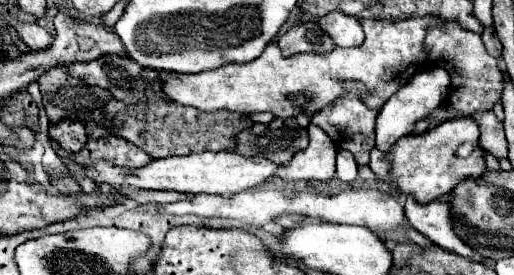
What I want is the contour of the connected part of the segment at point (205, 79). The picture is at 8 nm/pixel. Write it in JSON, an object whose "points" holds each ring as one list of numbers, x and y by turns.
{"points":[[425,16,425,18,407,18,399,22,391,20,365,20,363,22,363,32,365,32,365,42,361,48,339,48,335,46,333,52,319,56,319,54,295,54,291,58,285,58,277,44,269,42,263,50,263,54,247,64,225,64,215,70,207,70,201,74,167,74,163,78,163,92,173,100,183,106,193,106,203,112,215,112,215,110,229,110,229,112,241,112,241,114,253,114,253,112,271,112,279,118,291,118,297,114,307,114,313,116,317,110,329,106,337,96,343,94,343,80,361,80,371,96,365,96,365,104,369,108,381,110,383,102,397,92,411,76,419,70,419,66,425,62,423,54,423,40,427,34,429,26,441,24,441,18,435,16]]}

